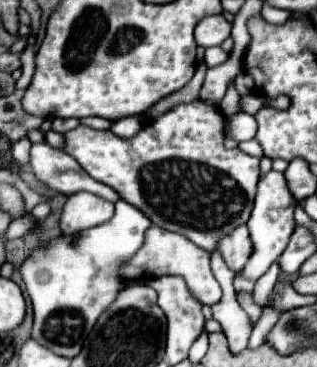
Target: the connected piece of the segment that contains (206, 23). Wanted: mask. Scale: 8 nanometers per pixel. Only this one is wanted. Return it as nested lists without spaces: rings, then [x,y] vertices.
[[[207,16],[195,26],[195,42],[203,48],[219,46],[231,34],[231,24],[221,16]]]

